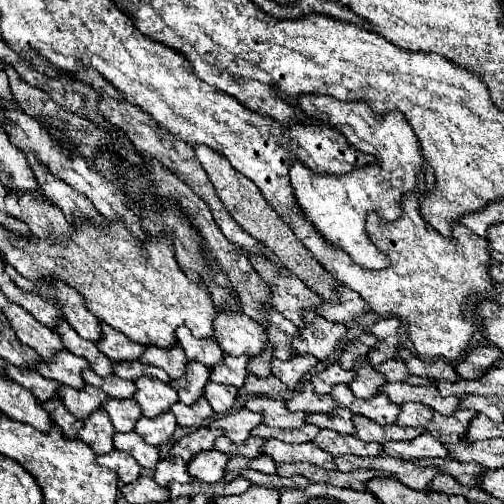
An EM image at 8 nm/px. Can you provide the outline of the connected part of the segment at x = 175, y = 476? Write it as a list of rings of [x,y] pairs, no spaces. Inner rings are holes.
[[[167,458],[167,460],[159,460],[155,466],[155,474],[153,474],[155,482],[159,486],[167,486],[169,482],[191,482],[193,478],[187,472],[187,464],[181,462],[181,458]]]

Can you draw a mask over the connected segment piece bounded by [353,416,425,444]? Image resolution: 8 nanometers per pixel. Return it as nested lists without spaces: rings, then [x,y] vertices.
[[[353,416],[353,426],[355,426],[355,438],[363,442],[379,442],[385,444],[389,440],[413,440],[421,436],[425,430],[417,428],[401,428],[397,424],[393,426],[377,426],[377,422],[369,422],[367,418]]]

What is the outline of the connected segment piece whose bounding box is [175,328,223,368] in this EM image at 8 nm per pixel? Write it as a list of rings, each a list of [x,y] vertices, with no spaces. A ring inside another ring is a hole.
[[[177,328],[175,334],[177,334],[177,342],[185,350],[187,360],[197,360],[207,368],[221,362],[223,350],[217,346],[213,338],[195,338],[189,328]]]

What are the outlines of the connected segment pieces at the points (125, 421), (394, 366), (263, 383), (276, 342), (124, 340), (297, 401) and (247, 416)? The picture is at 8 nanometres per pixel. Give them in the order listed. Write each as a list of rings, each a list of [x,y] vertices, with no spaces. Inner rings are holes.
[[[109,398],[107,402],[101,404],[101,408],[109,414],[109,418],[111,418],[117,432],[131,432],[133,422],[137,422],[137,418],[141,416],[141,408],[131,398],[129,400]]]
[[[397,358],[385,360],[383,364],[375,366],[375,370],[385,376],[385,382],[405,382],[405,384],[411,384],[411,386],[419,386],[419,384],[429,384],[431,382],[429,378],[409,376],[407,370],[405,370],[405,364],[401,360],[397,360]]]
[[[247,374],[245,376],[245,384],[237,390],[239,396],[279,396],[281,392],[285,392],[287,386],[277,380],[273,374],[269,378],[259,378],[255,374]]]
[[[265,326],[265,334],[267,334],[267,338],[269,338],[269,342],[271,342],[271,346],[273,346],[273,356],[275,358],[281,358],[281,360],[285,360],[285,358],[289,358],[295,350],[293,350],[293,346],[291,346],[291,340],[293,340],[293,336],[287,336],[283,330],[279,330],[279,328],[275,328],[275,326]]]
[[[99,320],[101,324],[101,338],[95,342],[97,348],[111,360],[121,362],[121,360],[137,360],[141,356],[141,350],[145,350],[143,344],[137,344],[129,340],[123,332],[111,328],[107,322]]]
[[[305,382],[303,384],[303,390],[297,392],[293,398],[289,398],[285,402],[285,406],[291,412],[301,410],[301,412],[307,412],[307,414],[309,412],[329,412],[329,410],[337,408],[337,404],[327,394],[315,394],[311,382]]]
[[[241,408],[235,414],[225,414],[209,422],[209,428],[221,428],[231,442],[241,444],[251,436],[251,430],[261,424],[261,414],[255,414],[247,408]]]

